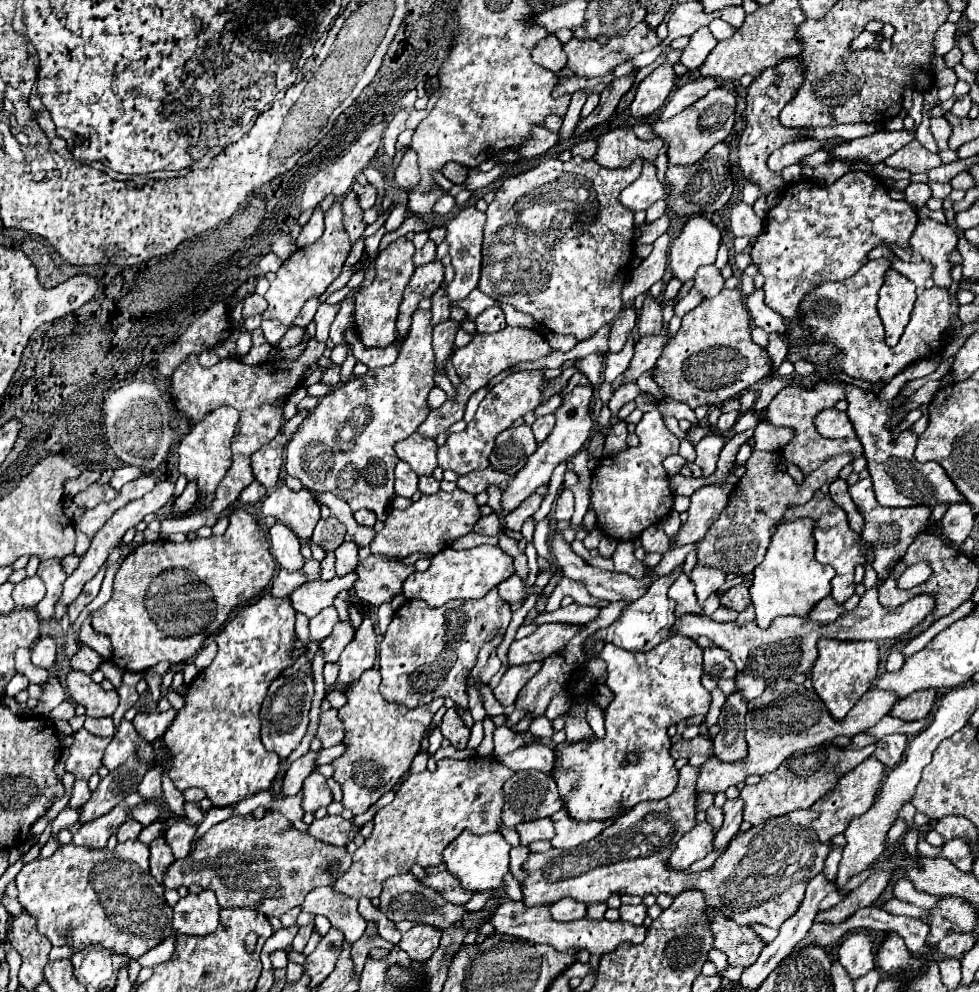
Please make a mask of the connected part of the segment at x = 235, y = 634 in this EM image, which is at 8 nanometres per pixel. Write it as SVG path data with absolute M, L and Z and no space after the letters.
M264 594L250 606L244 606L218 634L218 654L212 664L196 676L186 694L186 706L178 712L176 720L164 734L164 742L170 750L168 776L172 778L178 790L186 788L202 788L214 806L234 806L236 802L250 798L258 792L270 790L276 774L280 758L276 752L268 752L260 740L260 704L268 692L268 686L280 676L280 672L294 664L292 658L292 640L294 640L294 622L296 612L288 598L280 600Z

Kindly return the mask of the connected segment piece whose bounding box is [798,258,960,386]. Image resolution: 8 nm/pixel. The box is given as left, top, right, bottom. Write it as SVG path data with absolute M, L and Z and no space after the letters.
M878 258L866 262L852 278L840 282L822 282L810 294L806 294L800 302L800 318L802 324L810 332L810 340L800 340L800 344L808 342L828 342L840 354L834 358L840 364L840 370L850 378L868 380L872 384L886 386L896 374L900 374L906 366L918 360L926 360L928 356L940 356L942 348L950 338L950 322L958 316L958 300L950 296L948 288L932 286L917 297L910 317L910 326L906 326L900 342L892 348L884 342L882 320L876 310L878 290L882 286L884 274L890 268L888 258Z

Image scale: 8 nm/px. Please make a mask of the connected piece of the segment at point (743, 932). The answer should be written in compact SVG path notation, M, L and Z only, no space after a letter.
M710 908L706 912L710 918L710 928L714 932L714 948L722 950L728 956L730 966L752 966L766 946L762 938L750 926L740 926L726 916L712 912Z

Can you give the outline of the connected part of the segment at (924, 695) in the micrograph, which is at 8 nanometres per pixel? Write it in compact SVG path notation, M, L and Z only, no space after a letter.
M936 690L914 692L914 694L902 698L900 704L896 704L896 708L892 710L892 716L900 718L900 720L908 720L908 722L922 720L932 710L934 700L936 700Z

